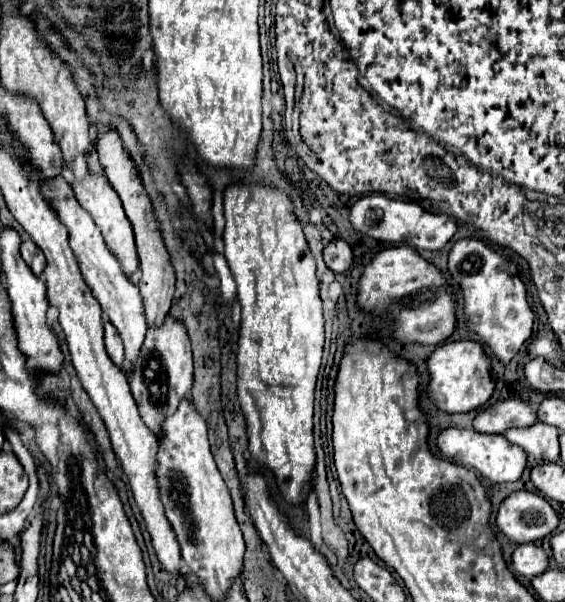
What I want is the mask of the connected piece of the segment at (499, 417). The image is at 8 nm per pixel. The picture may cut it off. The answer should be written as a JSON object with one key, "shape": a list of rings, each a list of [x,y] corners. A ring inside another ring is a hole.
{"shape":[[[517,399],[497,401],[493,407],[481,411],[473,419],[473,429],[479,433],[505,433],[511,427],[529,427],[537,421],[531,407]]]}

